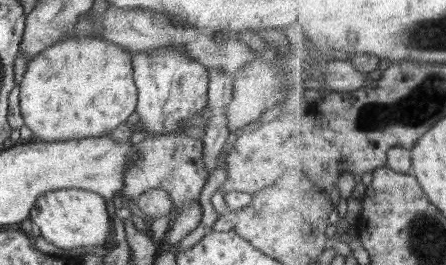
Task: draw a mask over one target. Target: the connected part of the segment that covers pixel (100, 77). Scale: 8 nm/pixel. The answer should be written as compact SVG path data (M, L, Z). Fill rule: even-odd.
M84 36L84 37L67 37L57 43L54 43L51 47L45 49L33 59L28 61L27 69L21 78L19 83L19 99L20 99L20 112L24 119L24 124L31 129L33 133L33 139L43 142L51 141L69 141L70 139L83 139L85 137L103 137L110 134L114 129L117 129L123 121L129 119L129 115L136 111L136 105L138 102L137 88L133 77L133 53L125 48L122 48L116 43L103 41L101 37Z

